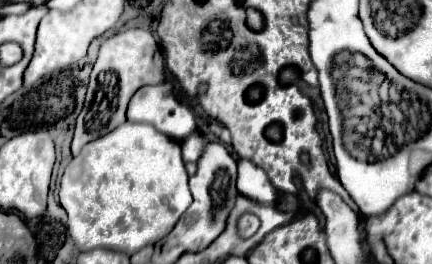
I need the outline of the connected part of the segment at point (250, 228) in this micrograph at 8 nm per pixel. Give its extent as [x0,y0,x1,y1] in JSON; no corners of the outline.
[239,214,259,238]

